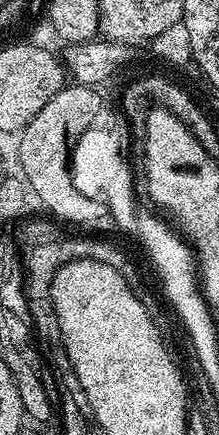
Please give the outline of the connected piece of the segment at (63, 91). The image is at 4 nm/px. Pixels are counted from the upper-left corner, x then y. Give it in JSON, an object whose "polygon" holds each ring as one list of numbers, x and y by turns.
{"polygon":[[64,84,57,95,53,95,53,99,49,99,49,103,45,103,45,107,41,107,41,111,37,111,37,115,33,115,33,119,29,119,27,126,17,134,18,172,27,177,30,186,37,191,43,209,68,226,80,225,78,228,83,231,91,231,94,225,103,225,109,221,107,205,102,200,85,196,74,186,70,166,76,138,96,124,95,116,103,105,99,92,98,88,90,85]]}

